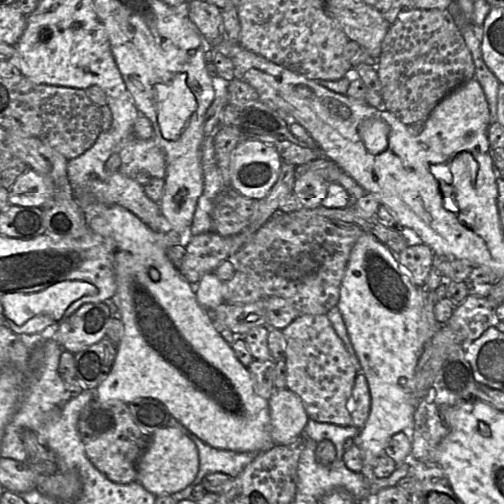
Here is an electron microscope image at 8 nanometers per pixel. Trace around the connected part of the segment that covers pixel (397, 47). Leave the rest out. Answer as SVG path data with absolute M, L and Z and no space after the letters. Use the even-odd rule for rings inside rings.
M415 8L390 24L375 68L381 84L382 107L405 125L424 122L440 100L475 77L472 55L448 9Z

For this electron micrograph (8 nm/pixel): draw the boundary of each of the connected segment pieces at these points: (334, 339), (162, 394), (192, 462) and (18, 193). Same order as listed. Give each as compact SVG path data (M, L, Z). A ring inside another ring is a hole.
M300 315L281 331L286 340L287 389L301 398L309 419L337 426L353 426L350 404L358 373L327 316Z
M81 203L85 215L86 223L89 229L105 239L112 241L112 260L117 281L117 293L112 298L119 309L119 318L124 327L123 337L117 346L117 354L112 369L107 378L95 389L95 400L105 402L108 400L120 400L130 403L138 398L154 398L161 401L170 412L171 416L180 422L187 430L197 436L200 440L209 446L235 452L256 452L262 453L275 446L271 436L271 417L269 401L255 392L255 383L248 370L237 358L231 345L221 336L215 328L212 314L202 307L196 297L195 287L192 286L180 273L167 257L167 249L173 245L186 246L188 239L194 235L190 234L190 229L180 233L169 231L167 233L155 232L150 229L139 217L119 205L101 204L101 203Z
M164 427L151 435L137 462L137 481L154 496L171 496L193 482L199 470L199 455L194 442L177 428Z
M29 168L17 177L8 194L10 205L43 208L54 195L54 185Z

